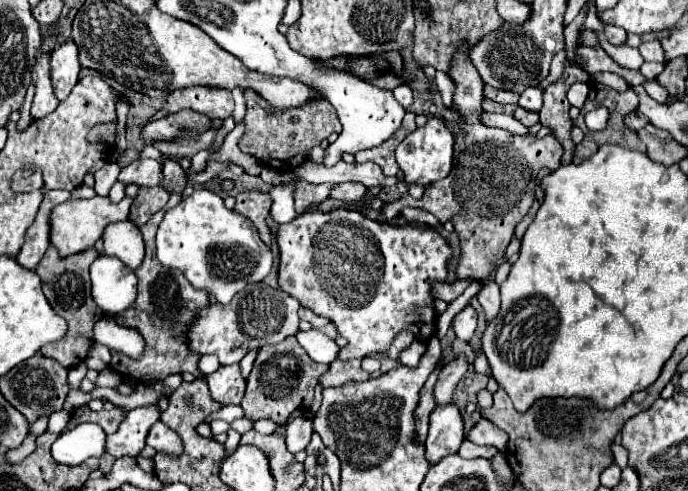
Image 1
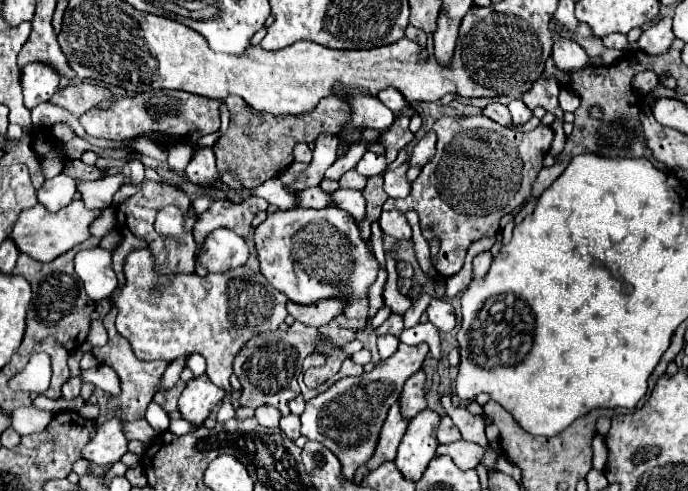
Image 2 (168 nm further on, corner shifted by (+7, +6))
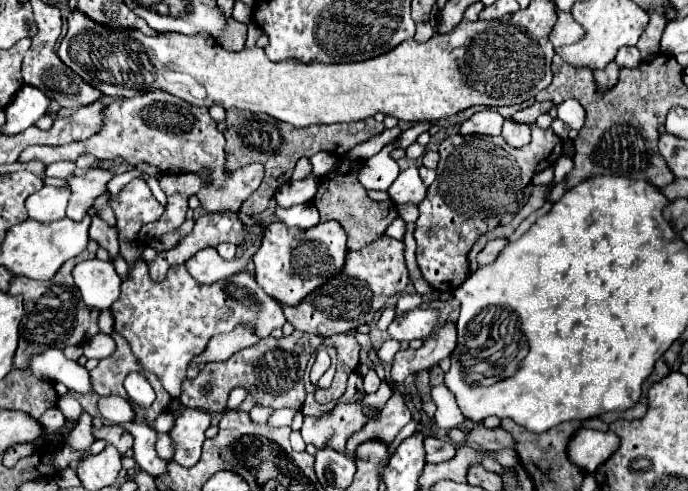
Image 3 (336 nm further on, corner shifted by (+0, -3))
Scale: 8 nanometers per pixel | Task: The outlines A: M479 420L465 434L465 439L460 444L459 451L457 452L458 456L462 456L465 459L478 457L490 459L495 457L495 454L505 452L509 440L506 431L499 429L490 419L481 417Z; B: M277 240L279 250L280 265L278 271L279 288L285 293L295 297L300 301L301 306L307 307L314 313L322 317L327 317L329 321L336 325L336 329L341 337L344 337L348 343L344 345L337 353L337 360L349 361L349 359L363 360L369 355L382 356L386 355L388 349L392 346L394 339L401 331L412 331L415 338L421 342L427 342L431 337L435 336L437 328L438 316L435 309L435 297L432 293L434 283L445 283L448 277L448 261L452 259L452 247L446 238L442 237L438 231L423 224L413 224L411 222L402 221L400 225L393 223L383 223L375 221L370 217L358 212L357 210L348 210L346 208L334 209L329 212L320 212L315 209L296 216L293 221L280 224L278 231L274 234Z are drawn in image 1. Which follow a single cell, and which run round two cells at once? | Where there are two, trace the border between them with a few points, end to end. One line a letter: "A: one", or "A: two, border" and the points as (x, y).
A: two, border (465, 438), (481, 445), (492, 445), (501, 451)
B: one

